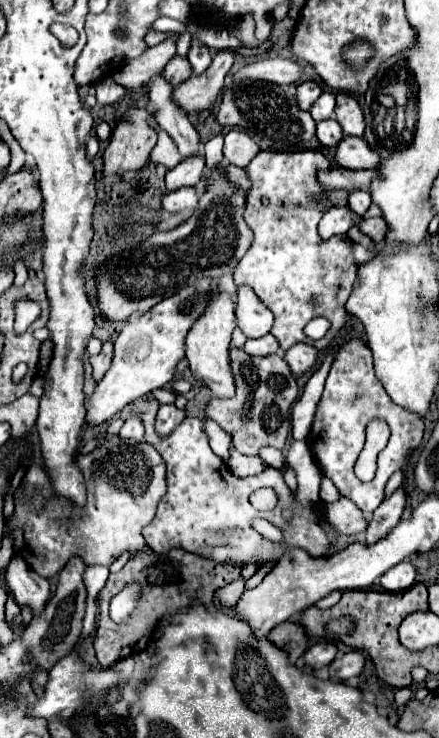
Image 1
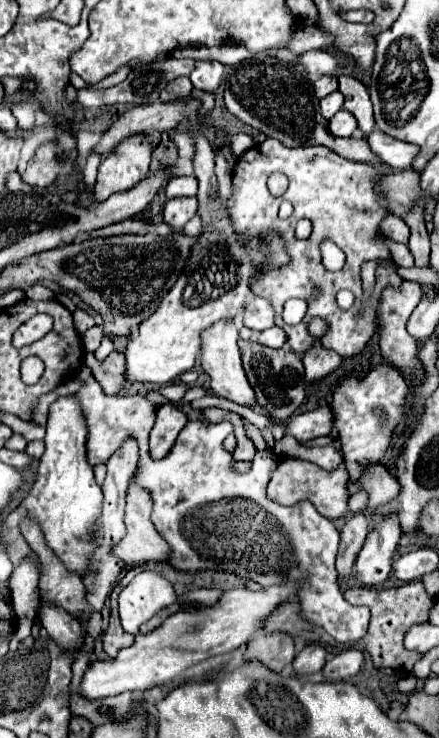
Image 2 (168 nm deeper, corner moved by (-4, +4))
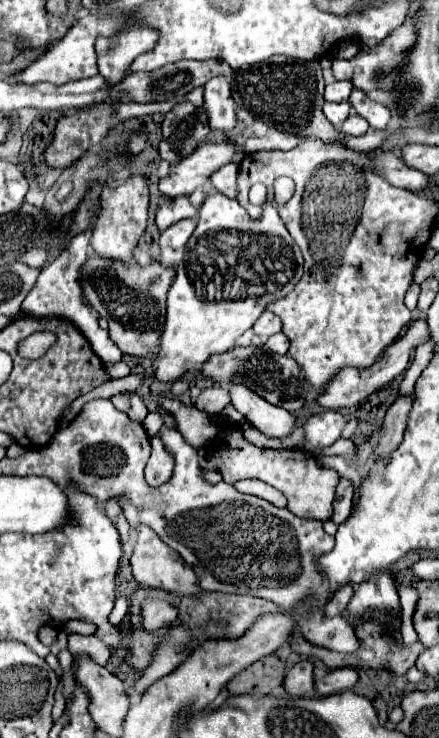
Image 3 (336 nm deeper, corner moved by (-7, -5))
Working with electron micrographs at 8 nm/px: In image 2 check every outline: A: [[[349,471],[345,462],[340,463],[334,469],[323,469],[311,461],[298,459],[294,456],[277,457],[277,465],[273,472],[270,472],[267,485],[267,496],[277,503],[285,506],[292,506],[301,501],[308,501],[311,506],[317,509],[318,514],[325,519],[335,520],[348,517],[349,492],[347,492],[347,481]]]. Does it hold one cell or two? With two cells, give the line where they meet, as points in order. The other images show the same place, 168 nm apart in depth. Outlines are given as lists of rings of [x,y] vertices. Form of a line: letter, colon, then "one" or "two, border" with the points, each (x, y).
A: one

